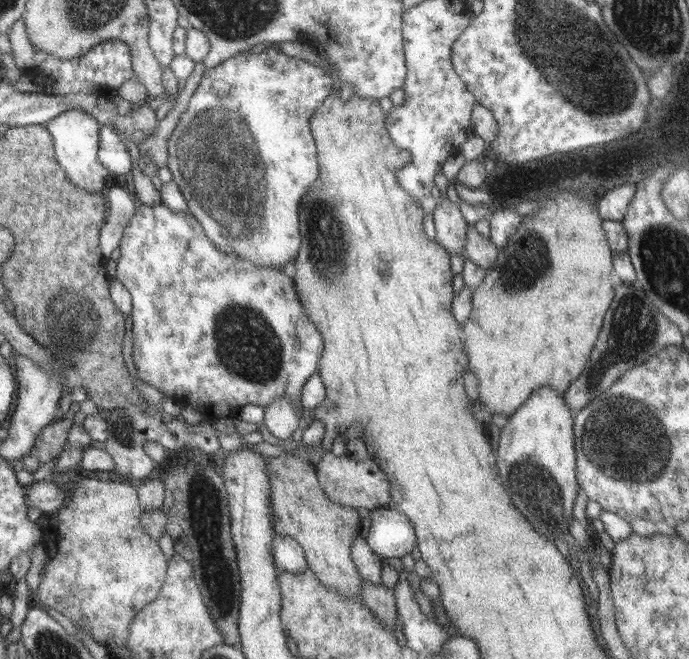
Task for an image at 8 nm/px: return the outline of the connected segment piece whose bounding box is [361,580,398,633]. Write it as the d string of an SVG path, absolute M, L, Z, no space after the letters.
M363 580L363 594L361 597L364 606L374 611L378 615L380 622L385 626L392 626L395 633L397 626L397 610L394 596L394 589L390 589L384 584L372 584L367 580Z

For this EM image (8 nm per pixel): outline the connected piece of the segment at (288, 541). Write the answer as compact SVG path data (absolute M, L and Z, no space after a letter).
M277 534L274 538L275 563L279 572L298 574L304 572L307 566L306 551L295 538Z

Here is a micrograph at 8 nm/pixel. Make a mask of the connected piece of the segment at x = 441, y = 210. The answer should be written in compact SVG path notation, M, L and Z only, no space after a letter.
M448 196L438 198L434 209L436 242L444 247L448 254L463 253L466 230L469 226L462 217L459 205L450 202Z

